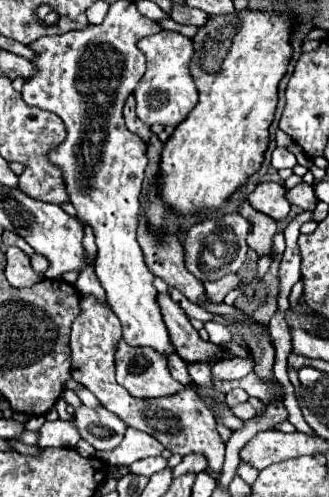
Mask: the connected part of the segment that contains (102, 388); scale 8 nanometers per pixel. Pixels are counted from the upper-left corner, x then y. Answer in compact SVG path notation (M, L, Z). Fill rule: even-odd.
M81 296L81 316L73 322L71 328L71 358L73 358L73 380L81 382L87 390L91 390L99 402L117 414L127 426L143 430L155 436L167 450L179 456L187 456L191 452L203 454L207 458L207 468L213 472L221 472L225 462L225 444L219 438L217 422L207 404L199 398L193 388L185 388L179 394L155 400L137 400L115 380L115 350L119 340L123 338L119 318L103 304L99 304L93 296Z

